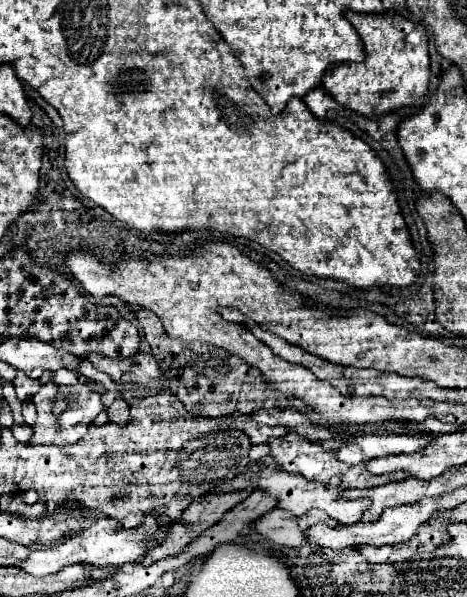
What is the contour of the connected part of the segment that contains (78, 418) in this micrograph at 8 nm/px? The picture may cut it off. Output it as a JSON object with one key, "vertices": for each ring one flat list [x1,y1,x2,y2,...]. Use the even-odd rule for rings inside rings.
{"vertices":[[47,382,41,386,41,390,31,400,37,402,37,420,33,424,33,436,27,442,31,446,35,444,59,444,59,446,75,444,75,440,79,440,85,434,85,428,89,428,93,418,105,410,101,402,101,394,95,390,95,382,85,382,85,384,75,384,75,386,59,386,59,384],[59,394,63,394,67,402,71,404,61,416,55,416,53,406]]}

